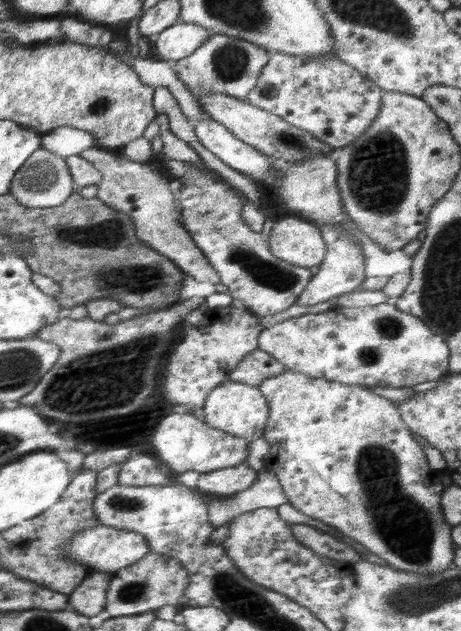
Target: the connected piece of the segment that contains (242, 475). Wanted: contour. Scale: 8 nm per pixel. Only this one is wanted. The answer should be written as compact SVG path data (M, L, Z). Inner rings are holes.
M244 463L199 473L194 489L202 494L219 494L225 497L246 489L260 477L261 473L262 471L252 469Z

